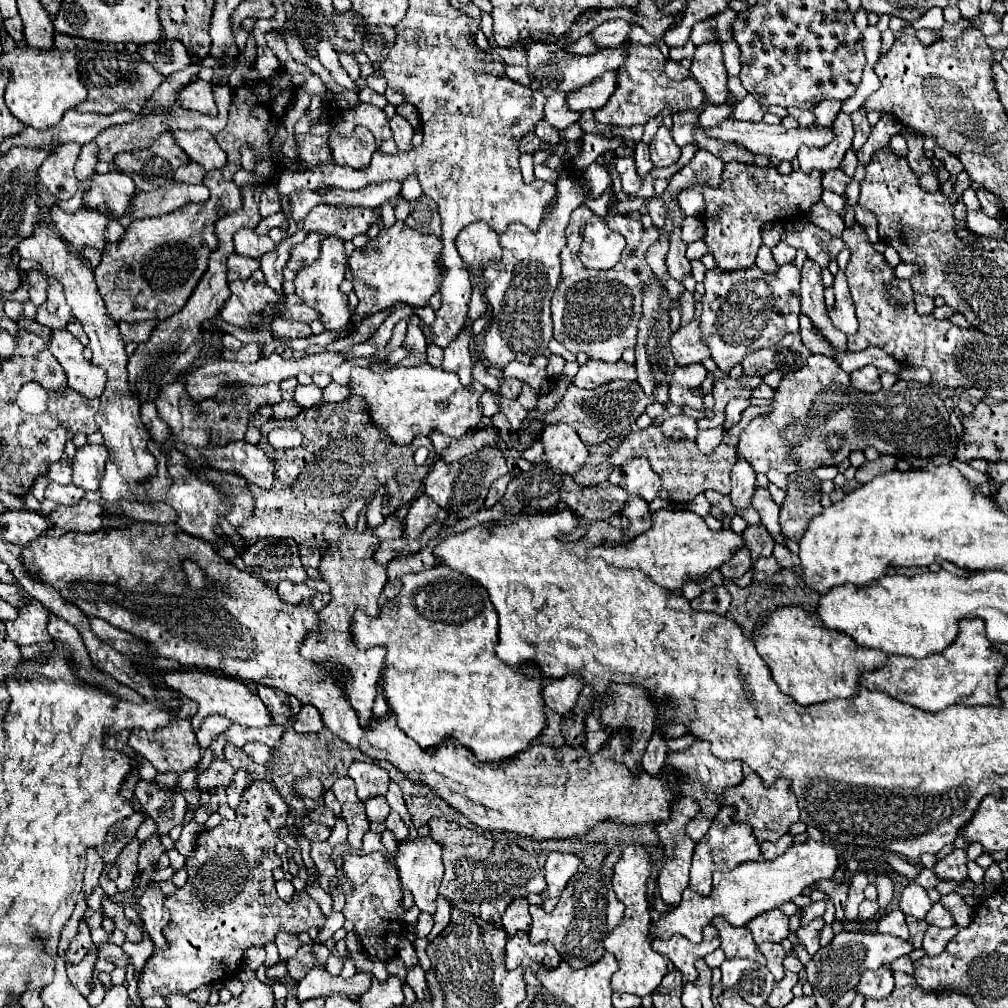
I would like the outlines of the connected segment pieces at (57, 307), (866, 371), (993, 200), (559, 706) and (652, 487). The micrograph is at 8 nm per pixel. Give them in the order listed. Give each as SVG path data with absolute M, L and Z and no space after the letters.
M52 278L48 282L50 282L48 300L38 308L34 320L48 328L64 328L68 324L68 320L72 320L70 306L64 300L64 290L60 288L60 284Z
M868 364L850 374L850 382L860 392L878 392L880 390L880 372L876 366Z
M978 190L978 200L980 200L980 206L982 210L990 216L990 218L1000 218L1000 200L988 192L988 190Z
M568 674L560 680L546 680L544 682L544 702L556 714L566 716L572 712L582 688L584 688L584 680L576 678L576 674Z
M632 460L628 464L622 464L620 470L624 472L622 488L628 494L638 494L648 502L660 496L662 482L660 476L650 468L648 460Z

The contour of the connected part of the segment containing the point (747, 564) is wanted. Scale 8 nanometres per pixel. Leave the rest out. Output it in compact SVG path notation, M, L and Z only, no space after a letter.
M742 548L742 552L736 552L736 556L730 562L724 562L720 566L720 572L726 580L738 580L742 578L748 570L752 568L752 558L750 558L750 550Z

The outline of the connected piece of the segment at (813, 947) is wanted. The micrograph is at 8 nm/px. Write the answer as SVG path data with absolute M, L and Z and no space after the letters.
M816 918L810 924L800 926L798 932L796 932L810 954L814 954L820 948L820 930L822 930L822 926L824 926L824 918Z

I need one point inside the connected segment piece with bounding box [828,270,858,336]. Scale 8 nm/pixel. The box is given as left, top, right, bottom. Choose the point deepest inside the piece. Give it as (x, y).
(842, 315)

